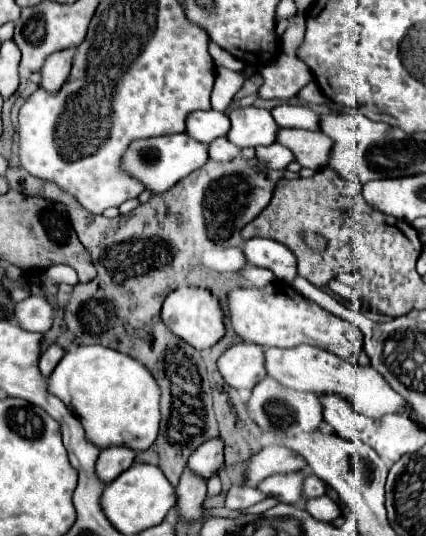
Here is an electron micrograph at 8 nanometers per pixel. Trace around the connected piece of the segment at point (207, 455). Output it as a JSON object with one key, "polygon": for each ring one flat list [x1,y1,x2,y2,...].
{"polygon":[[221,438,209,440,209,444,201,444,201,448,197,448,197,452,193,452,187,460,187,468,203,480,213,478,221,466,223,466,223,440]]}

